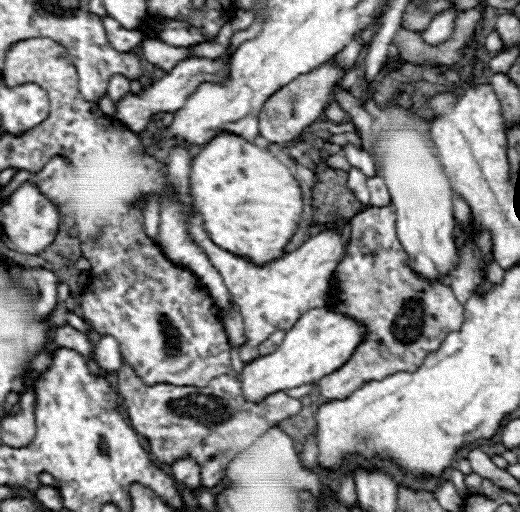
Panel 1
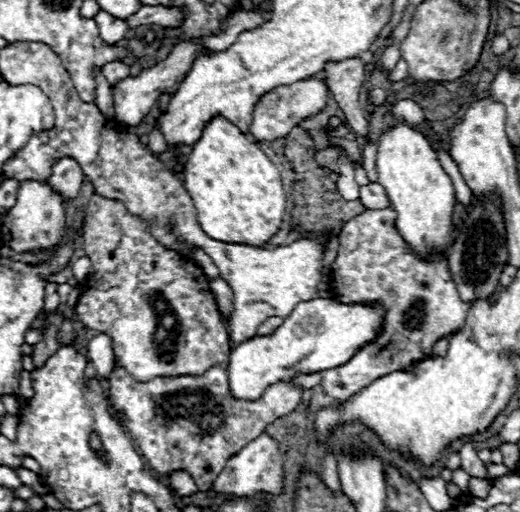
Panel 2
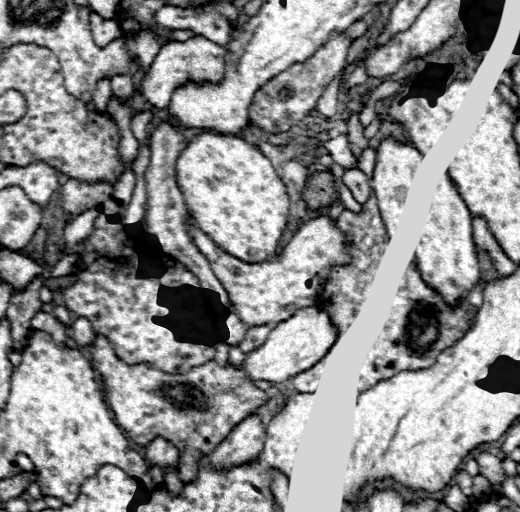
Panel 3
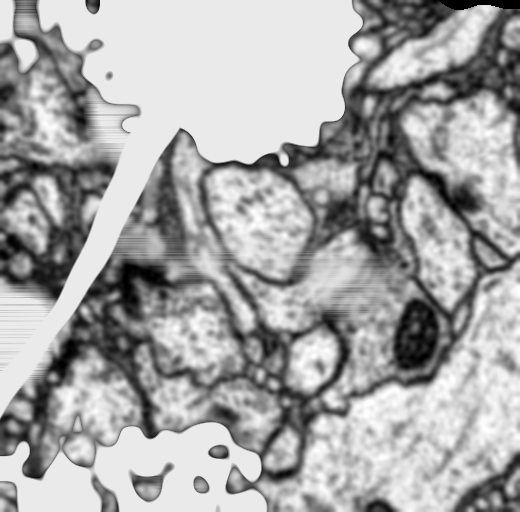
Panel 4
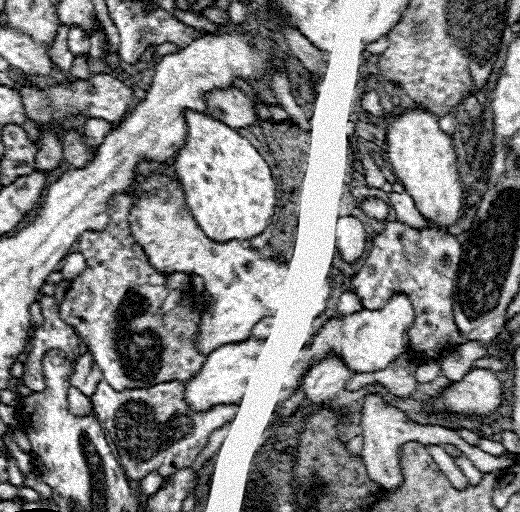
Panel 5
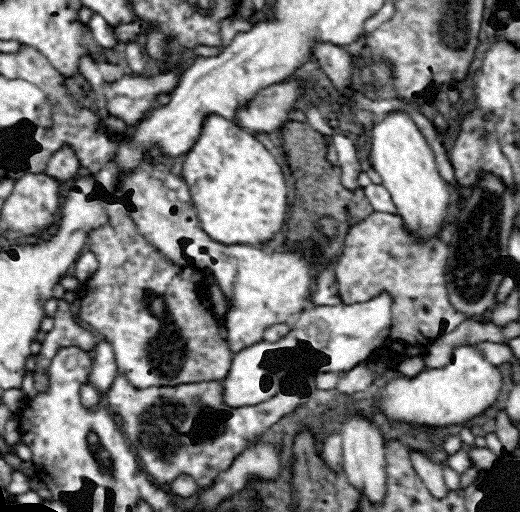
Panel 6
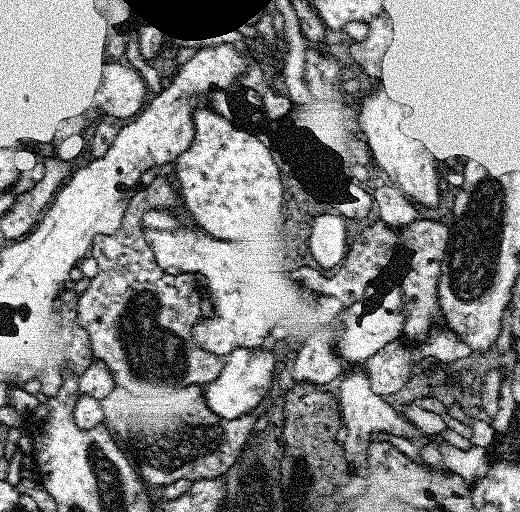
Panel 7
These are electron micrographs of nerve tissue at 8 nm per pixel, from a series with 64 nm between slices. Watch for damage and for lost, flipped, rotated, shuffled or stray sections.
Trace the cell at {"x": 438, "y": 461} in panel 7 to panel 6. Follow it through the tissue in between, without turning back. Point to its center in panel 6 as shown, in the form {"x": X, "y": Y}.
{"x": 452, "y": 479}

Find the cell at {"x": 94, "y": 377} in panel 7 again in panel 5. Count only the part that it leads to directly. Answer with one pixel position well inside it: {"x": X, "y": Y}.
{"x": 88, "y": 375}

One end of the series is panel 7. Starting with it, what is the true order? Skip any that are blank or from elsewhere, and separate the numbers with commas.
7, 5, 6, 2, 1, 3, 4

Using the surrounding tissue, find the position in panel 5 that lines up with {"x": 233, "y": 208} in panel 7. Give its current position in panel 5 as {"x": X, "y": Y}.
{"x": 230, "y": 207}

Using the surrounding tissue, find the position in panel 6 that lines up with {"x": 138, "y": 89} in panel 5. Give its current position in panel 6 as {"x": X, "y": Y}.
{"x": 159, "y": 88}

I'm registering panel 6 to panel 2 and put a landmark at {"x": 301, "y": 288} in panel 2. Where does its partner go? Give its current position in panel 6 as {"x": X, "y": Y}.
{"x": 305, "y": 293}

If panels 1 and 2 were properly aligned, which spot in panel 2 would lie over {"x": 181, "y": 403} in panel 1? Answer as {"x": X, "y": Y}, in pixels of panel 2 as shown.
{"x": 175, "y": 394}

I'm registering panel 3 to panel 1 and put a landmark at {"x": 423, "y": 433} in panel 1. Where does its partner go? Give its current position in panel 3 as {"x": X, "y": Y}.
{"x": 431, "y": 434}

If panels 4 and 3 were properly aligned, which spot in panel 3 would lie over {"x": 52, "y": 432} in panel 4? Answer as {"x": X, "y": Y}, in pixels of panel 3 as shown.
{"x": 15, "y": 408}

